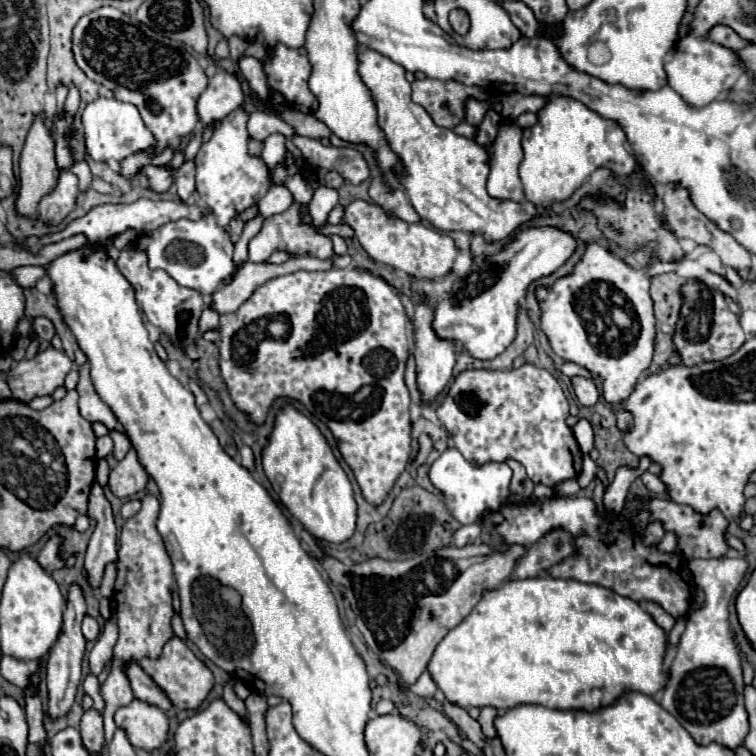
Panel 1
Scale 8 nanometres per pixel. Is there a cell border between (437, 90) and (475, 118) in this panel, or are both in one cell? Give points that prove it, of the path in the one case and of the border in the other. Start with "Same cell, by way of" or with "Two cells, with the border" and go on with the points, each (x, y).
Two cells, with the border (464, 121), (464, 104), (466, 98), (474, 97), (475, 99), (488, 102)

